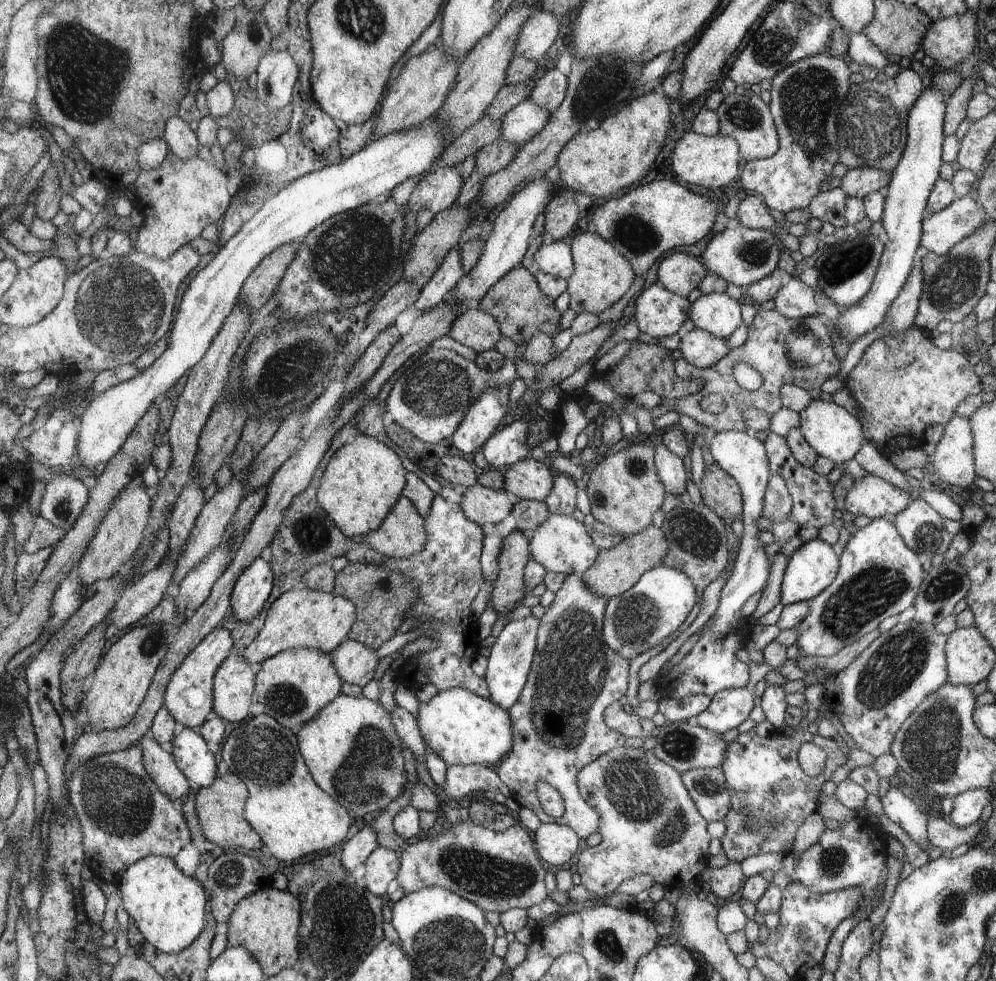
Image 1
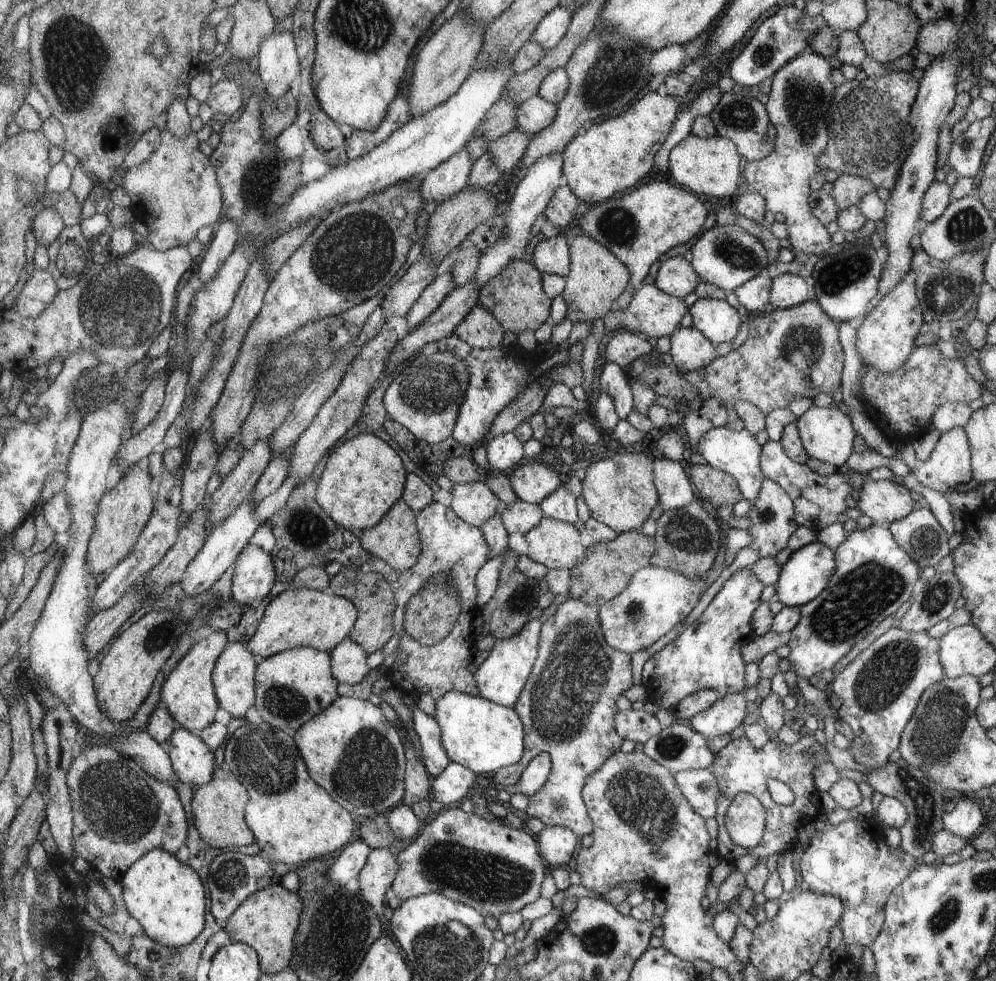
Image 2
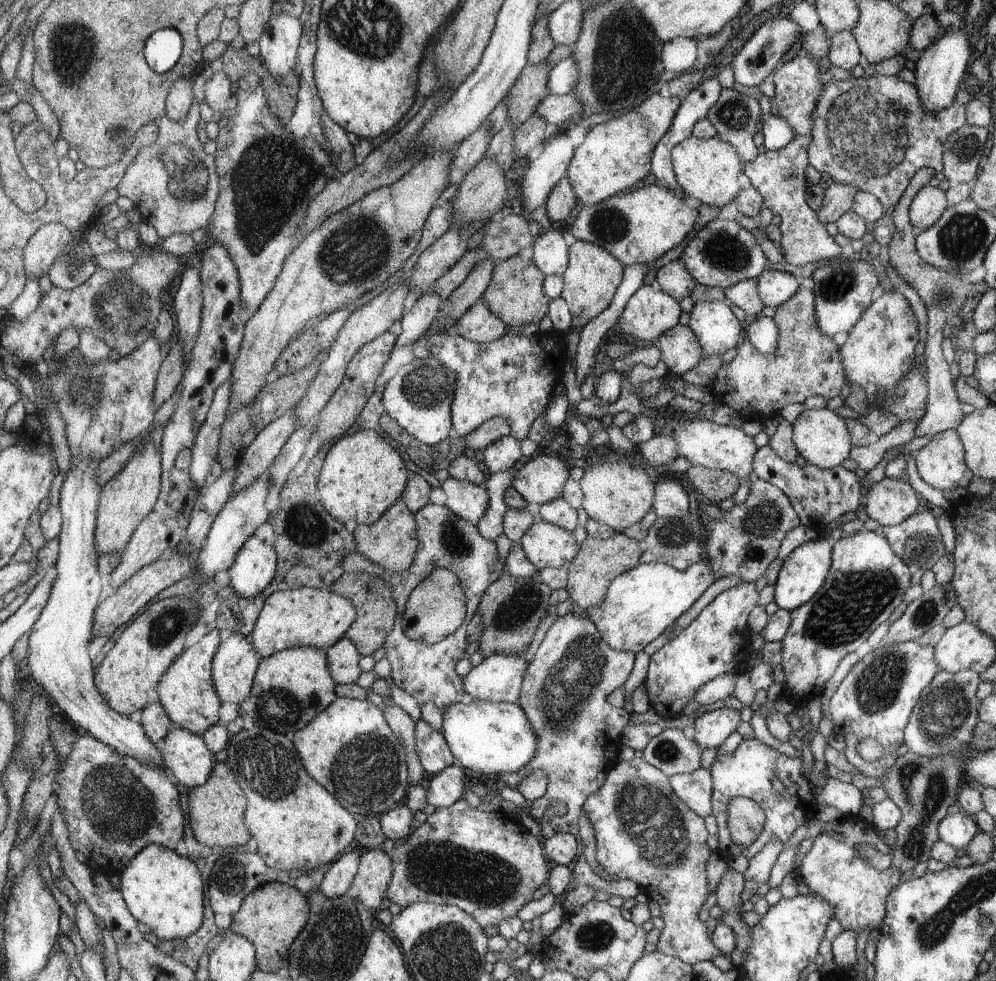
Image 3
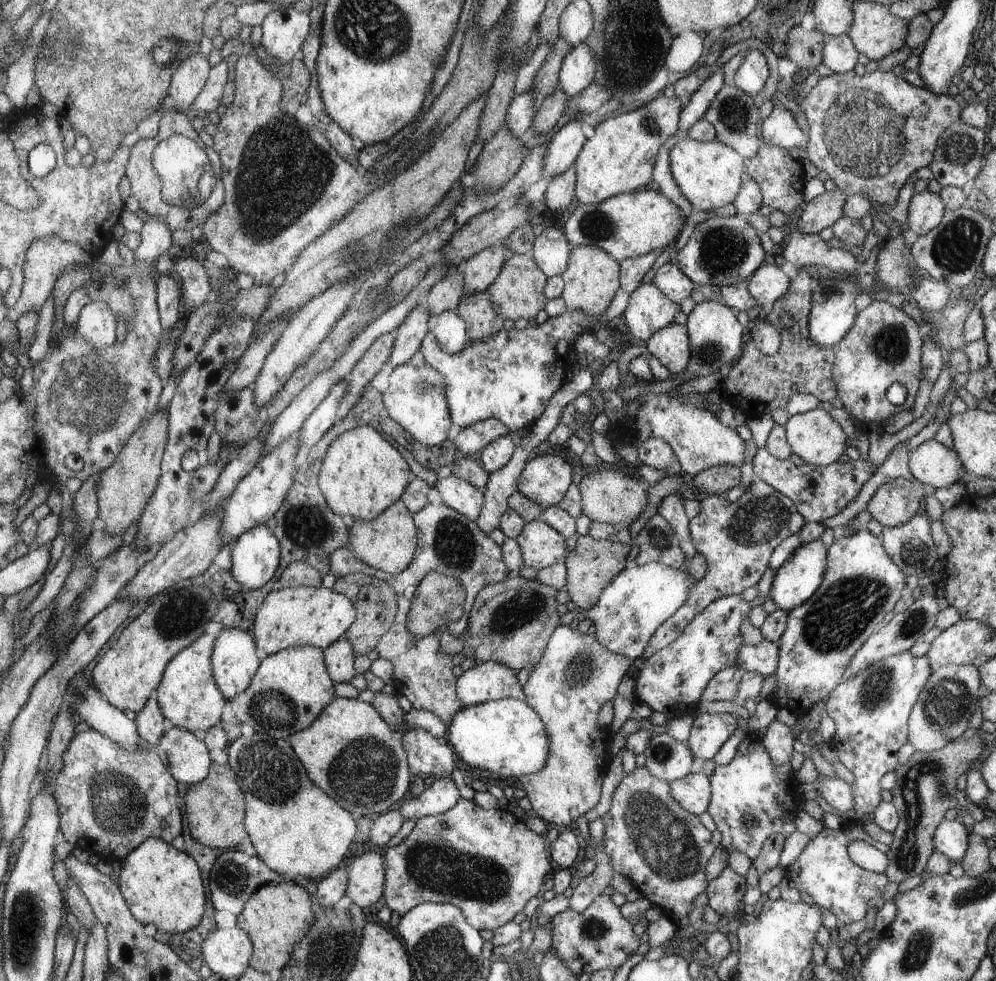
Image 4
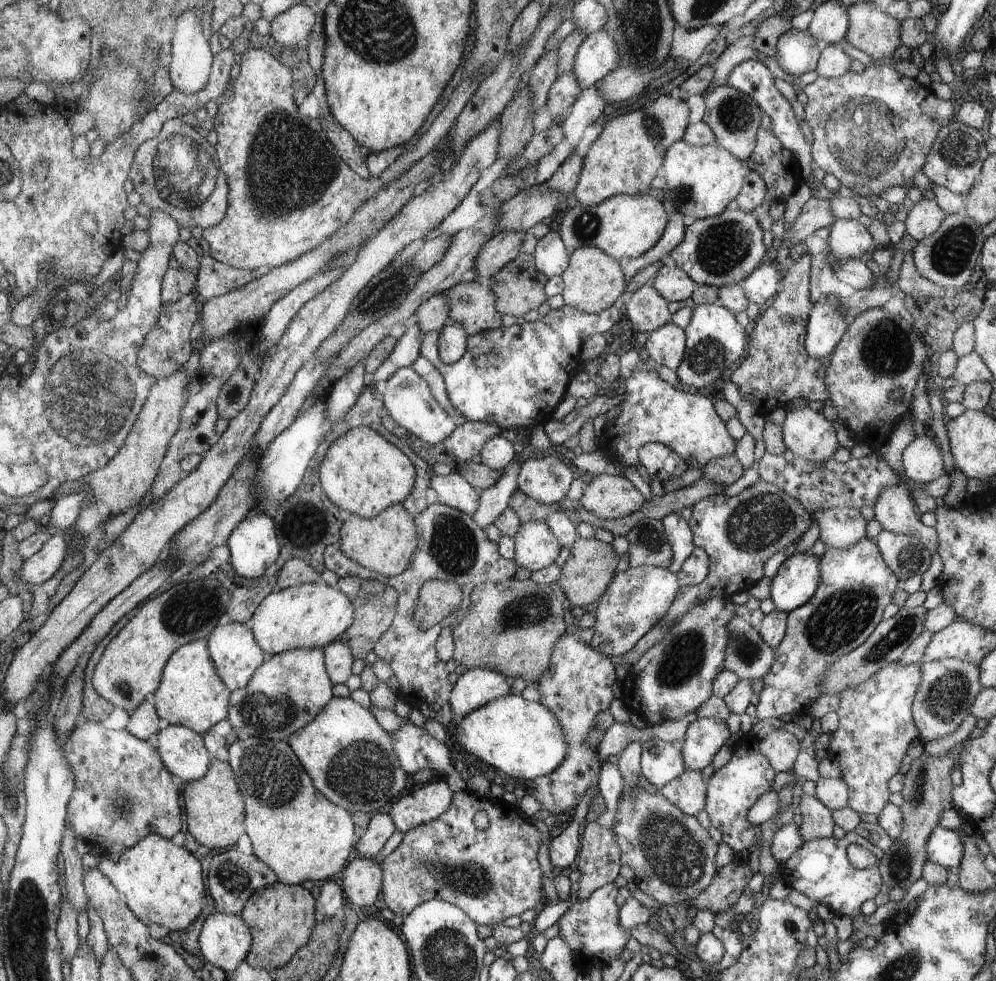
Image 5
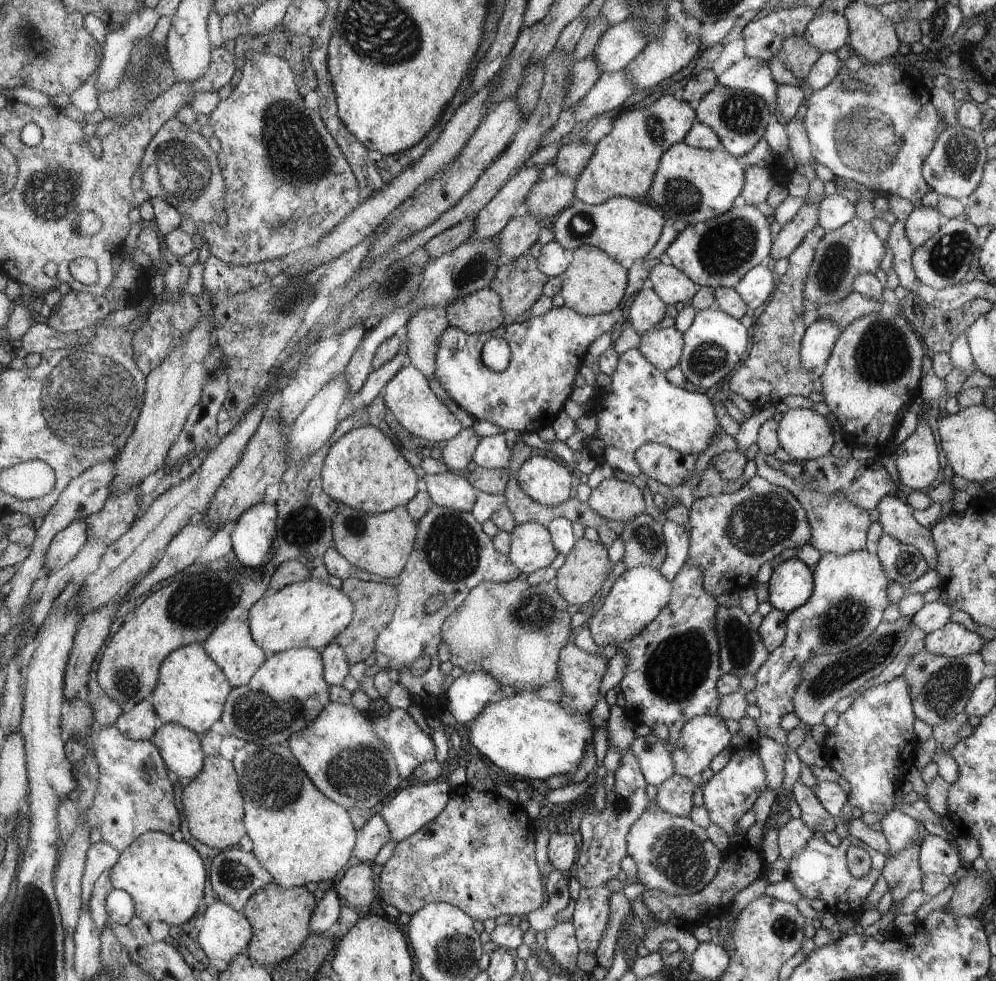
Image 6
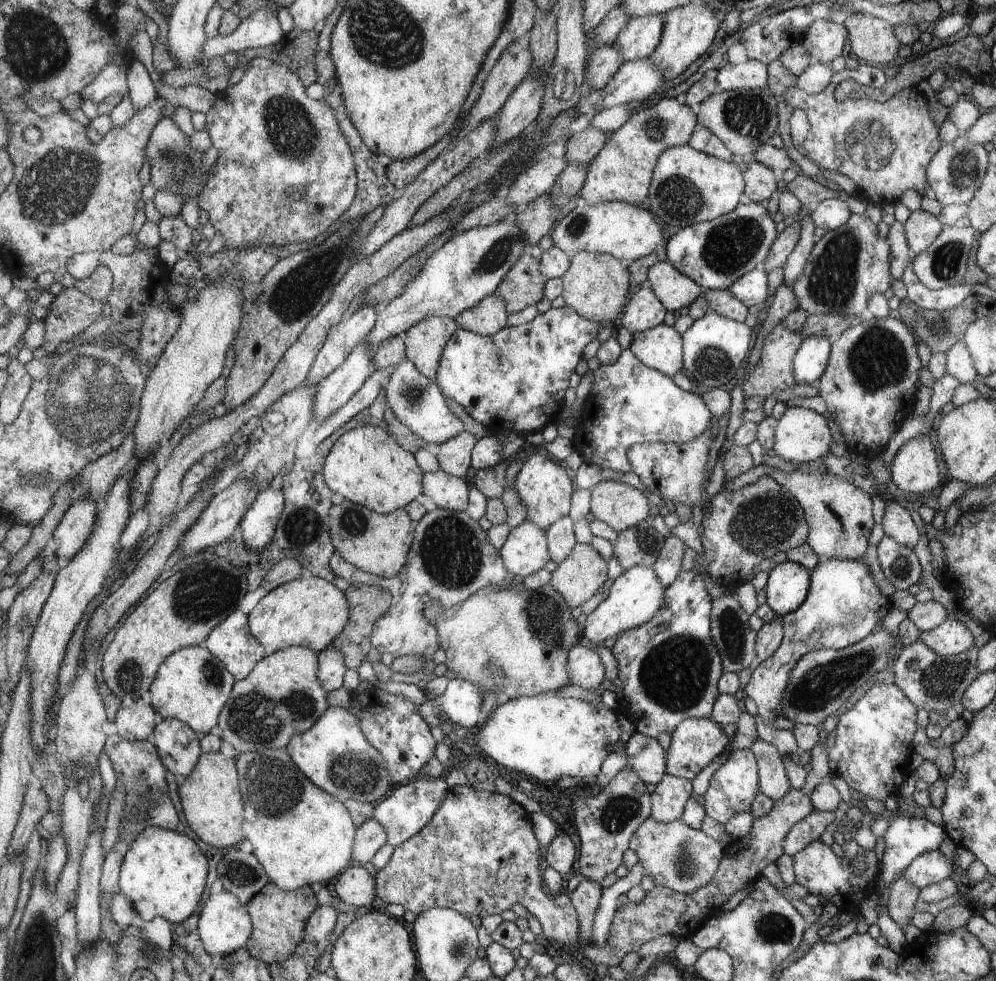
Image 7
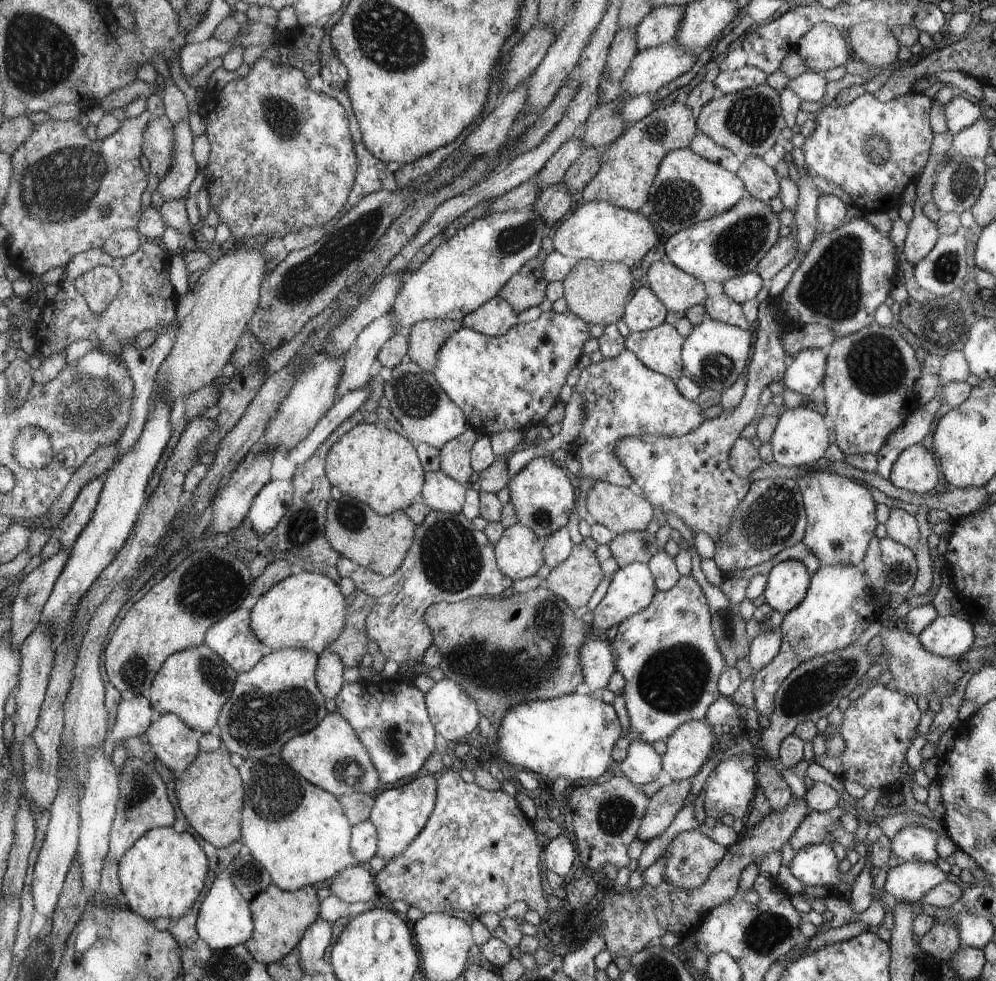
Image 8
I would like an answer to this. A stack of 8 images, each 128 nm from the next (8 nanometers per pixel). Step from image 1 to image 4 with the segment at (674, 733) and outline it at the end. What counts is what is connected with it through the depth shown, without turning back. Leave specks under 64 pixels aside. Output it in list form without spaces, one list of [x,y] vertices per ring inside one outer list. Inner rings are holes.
[[[654,734],[643,754],[645,766],[652,776],[670,784],[690,775],[695,759],[690,746],[675,740],[670,734]]]

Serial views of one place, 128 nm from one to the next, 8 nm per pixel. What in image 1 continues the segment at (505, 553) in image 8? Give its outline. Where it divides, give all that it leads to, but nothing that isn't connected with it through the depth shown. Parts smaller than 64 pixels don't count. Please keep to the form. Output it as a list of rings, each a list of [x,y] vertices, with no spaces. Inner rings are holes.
[[[551,514],[530,539],[530,558],[544,566],[547,571],[558,574],[583,574],[599,558],[599,547],[587,525],[574,519],[573,515]]]

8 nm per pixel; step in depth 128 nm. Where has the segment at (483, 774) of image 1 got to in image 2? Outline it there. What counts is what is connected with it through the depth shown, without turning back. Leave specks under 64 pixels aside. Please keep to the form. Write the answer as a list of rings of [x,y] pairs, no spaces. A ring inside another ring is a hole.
[[[540,752],[535,756],[528,766],[522,771],[520,780],[514,786],[508,784],[503,789],[508,794],[523,793],[524,795],[535,794],[545,784],[547,776],[551,771],[551,756],[548,752]],[[450,763],[442,774],[431,779],[431,799],[445,804],[445,808],[458,805],[476,782],[475,772],[458,763]]]

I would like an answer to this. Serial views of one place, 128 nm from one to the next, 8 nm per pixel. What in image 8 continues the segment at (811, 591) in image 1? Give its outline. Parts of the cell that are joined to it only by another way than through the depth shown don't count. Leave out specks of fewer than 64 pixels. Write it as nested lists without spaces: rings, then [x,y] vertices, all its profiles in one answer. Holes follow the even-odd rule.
[[[798,560],[780,562],[767,575],[763,593],[765,603],[774,611],[790,613],[806,599],[810,583],[810,574],[802,562]]]

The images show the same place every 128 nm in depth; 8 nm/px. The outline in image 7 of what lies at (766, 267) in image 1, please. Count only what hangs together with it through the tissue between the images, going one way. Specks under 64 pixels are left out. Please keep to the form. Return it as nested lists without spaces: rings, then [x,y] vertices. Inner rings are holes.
[[[762,203],[740,204],[735,211],[719,219],[695,223],[676,232],[666,244],[666,260],[704,290],[727,290],[764,262],[776,236],[779,236],[776,226]]]

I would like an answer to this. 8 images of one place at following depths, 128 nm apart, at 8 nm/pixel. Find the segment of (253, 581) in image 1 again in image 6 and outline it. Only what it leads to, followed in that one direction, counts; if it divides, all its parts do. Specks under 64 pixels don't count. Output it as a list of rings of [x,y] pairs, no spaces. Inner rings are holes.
[[[263,500],[242,514],[232,530],[232,551],[246,568],[268,564],[276,538],[276,504]]]

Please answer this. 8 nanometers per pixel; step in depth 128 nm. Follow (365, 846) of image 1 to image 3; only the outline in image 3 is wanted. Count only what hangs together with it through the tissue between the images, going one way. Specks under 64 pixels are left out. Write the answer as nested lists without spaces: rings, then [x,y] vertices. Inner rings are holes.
[[[357,847],[327,866],[319,889],[326,892],[328,896],[346,895],[355,881],[356,872],[359,872],[360,856],[363,854],[361,850]]]

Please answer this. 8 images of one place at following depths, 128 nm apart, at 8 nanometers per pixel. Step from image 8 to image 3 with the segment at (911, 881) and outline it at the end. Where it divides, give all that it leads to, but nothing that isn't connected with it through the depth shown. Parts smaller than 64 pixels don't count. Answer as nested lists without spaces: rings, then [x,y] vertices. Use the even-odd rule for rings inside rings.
[[[960,808],[960,812],[947,815],[938,826],[939,840],[946,842],[948,846],[952,846],[960,854],[974,839],[974,836],[980,831],[976,822],[976,818],[967,814],[964,809]]]

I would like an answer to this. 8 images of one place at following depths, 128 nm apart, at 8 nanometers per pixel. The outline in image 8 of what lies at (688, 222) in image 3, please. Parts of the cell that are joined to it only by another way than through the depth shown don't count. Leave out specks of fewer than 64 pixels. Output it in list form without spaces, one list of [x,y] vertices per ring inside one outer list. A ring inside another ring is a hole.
[[[589,201],[576,208],[562,224],[555,227],[552,239],[554,251],[576,262],[583,259],[624,262],[624,258],[632,258],[632,262],[639,262],[649,251],[654,250],[658,234],[654,225],[646,220],[640,211],[620,209],[607,201]]]

